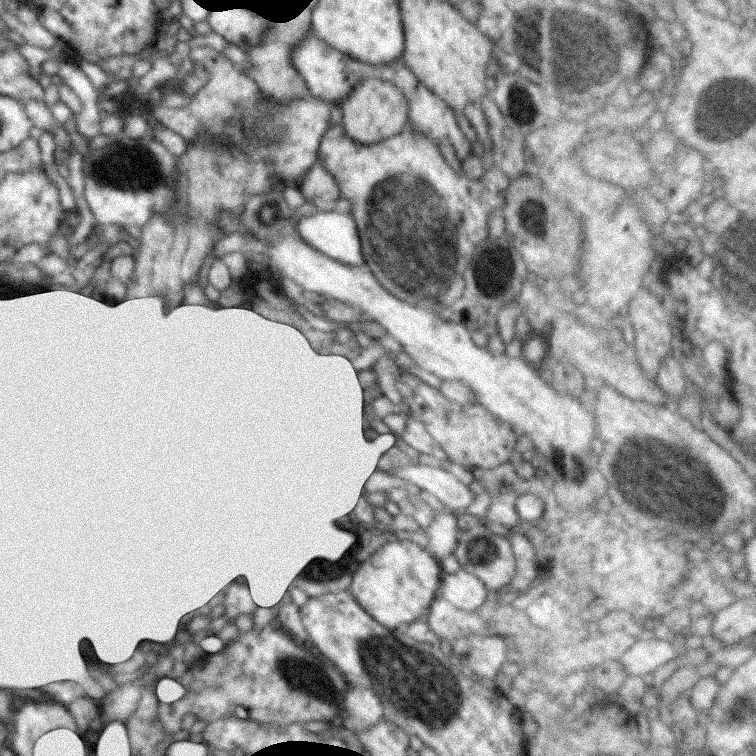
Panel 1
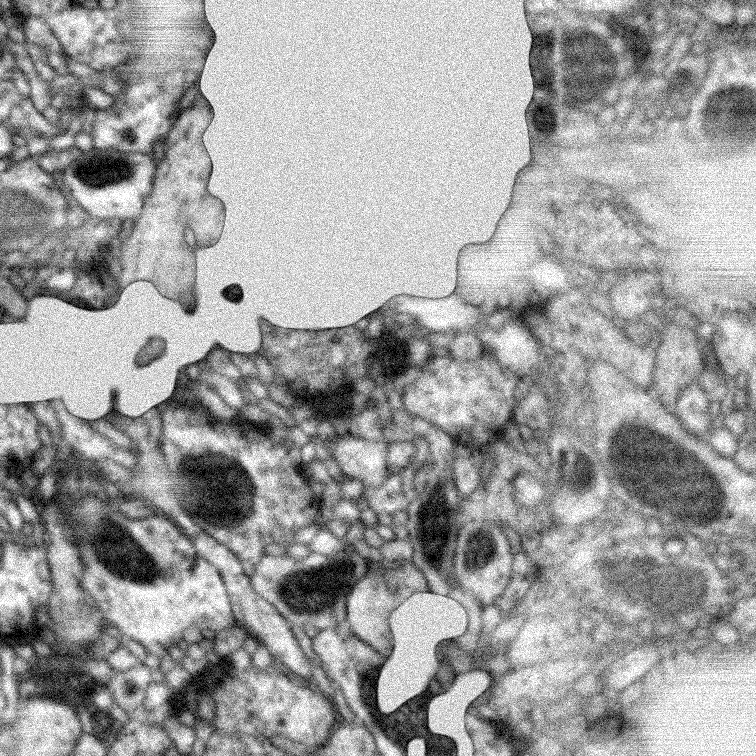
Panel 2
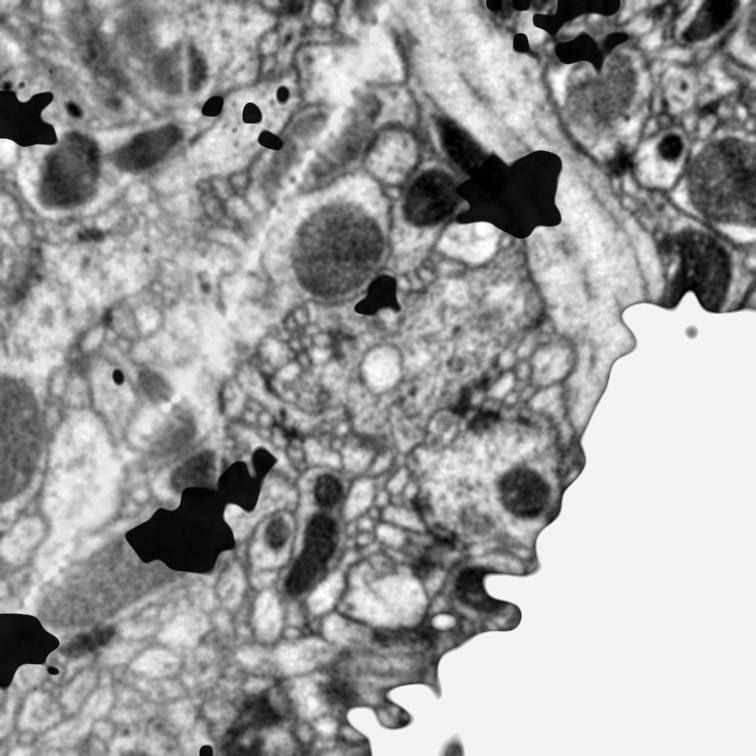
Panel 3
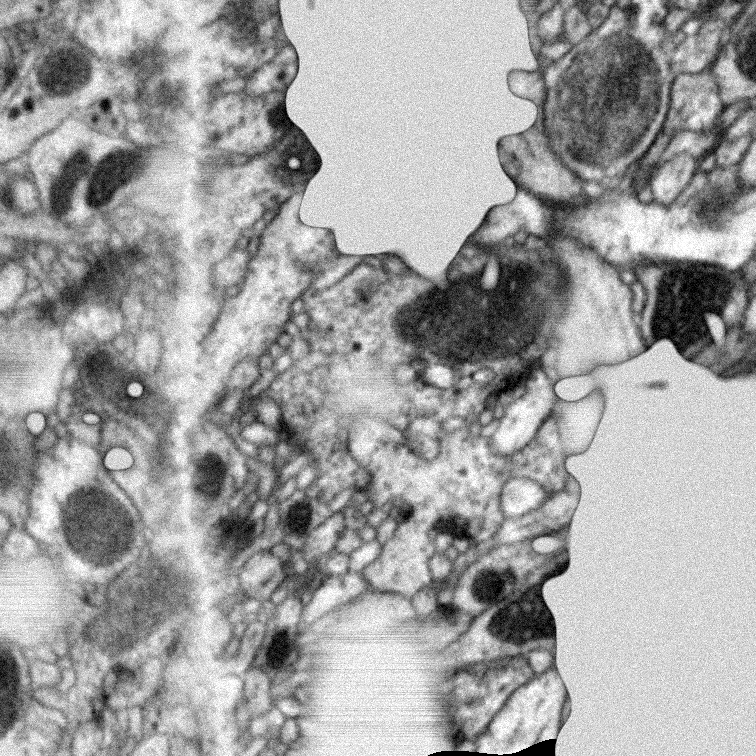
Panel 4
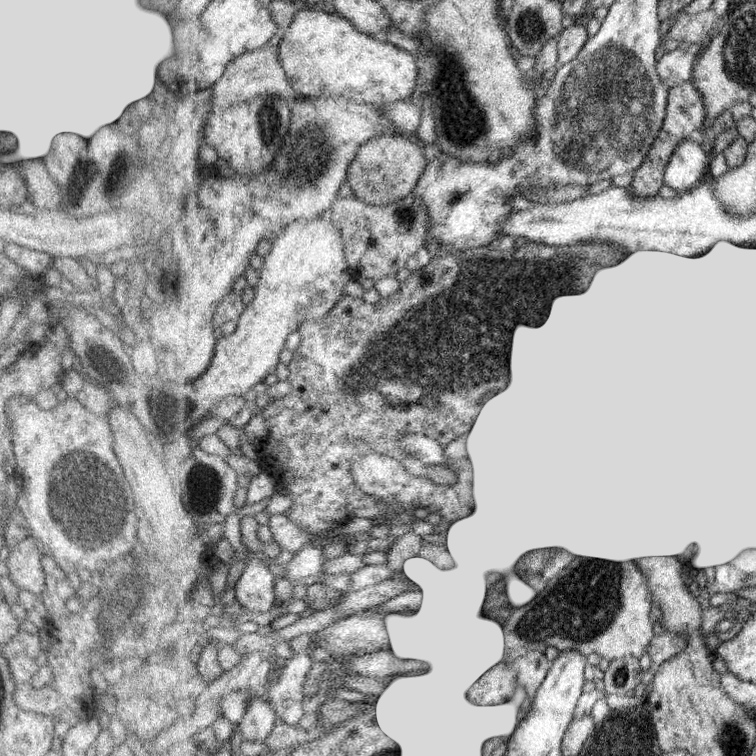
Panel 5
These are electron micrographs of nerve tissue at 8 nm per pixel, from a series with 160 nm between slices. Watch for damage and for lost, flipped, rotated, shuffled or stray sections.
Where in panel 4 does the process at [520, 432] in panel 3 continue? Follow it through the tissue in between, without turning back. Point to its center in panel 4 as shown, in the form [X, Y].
[459, 494]

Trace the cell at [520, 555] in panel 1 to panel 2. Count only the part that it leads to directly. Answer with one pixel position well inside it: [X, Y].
[521, 575]

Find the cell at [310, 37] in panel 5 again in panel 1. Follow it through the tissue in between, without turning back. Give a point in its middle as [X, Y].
[358, 16]

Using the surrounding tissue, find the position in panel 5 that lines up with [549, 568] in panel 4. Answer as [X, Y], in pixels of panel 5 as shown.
[566, 568]

